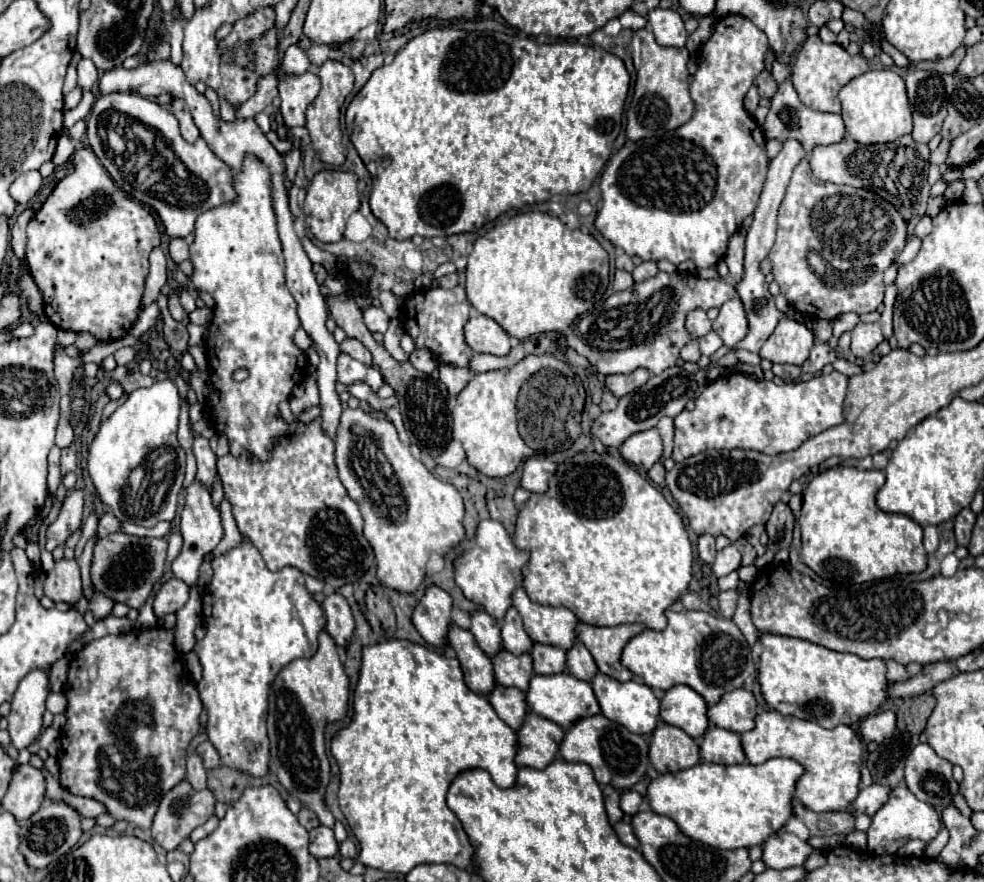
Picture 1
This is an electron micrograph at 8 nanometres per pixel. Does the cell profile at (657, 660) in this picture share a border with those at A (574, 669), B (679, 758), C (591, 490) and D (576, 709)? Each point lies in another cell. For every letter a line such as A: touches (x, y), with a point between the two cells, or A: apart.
A: apart
B: apart
C: touches (666, 624)
D: apart

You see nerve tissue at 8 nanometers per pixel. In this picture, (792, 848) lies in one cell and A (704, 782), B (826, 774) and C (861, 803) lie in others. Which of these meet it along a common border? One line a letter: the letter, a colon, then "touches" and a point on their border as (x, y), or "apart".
A: touches (770, 836)
B: apart
C: apart

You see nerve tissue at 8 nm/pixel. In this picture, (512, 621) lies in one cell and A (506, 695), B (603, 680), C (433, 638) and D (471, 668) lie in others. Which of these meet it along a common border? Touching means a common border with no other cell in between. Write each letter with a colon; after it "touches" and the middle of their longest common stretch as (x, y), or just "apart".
A: apart
B: apart
C: apart
D: apart

